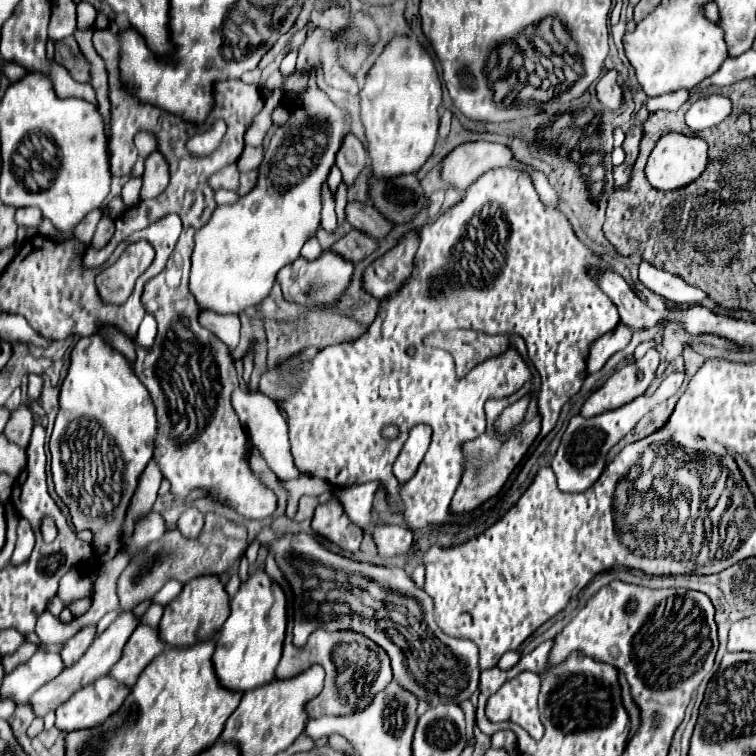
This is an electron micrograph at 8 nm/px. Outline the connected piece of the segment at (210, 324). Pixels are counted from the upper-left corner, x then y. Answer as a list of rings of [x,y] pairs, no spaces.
[[[200,310],[200,326],[208,328],[212,334],[216,334],[230,352],[238,344],[238,332],[240,332],[240,320],[236,314],[216,314],[212,310]]]

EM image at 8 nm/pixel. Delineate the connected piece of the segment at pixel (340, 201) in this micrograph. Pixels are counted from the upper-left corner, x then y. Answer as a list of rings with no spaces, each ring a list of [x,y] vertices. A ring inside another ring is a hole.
[[[342,181],[337,189],[337,193],[335,196],[336,202],[335,212],[337,215],[338,224],[341,224],[346,219],[345,206],[347,204],[347,194],[348,189],[344,182]]]

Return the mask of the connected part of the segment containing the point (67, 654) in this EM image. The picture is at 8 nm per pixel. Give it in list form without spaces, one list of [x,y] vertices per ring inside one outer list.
[[[86,626],[86,628],[82,628],[76,636],[72,636],[66,644],[64,644],[64,648],[62,648],[62,652],[60,652],[60,656],[62,656],[62,660],[64,660],[64,666],[72,666],[72,664],[76,664],[76,660],[80,660],[80,656],[88,650],[88,646],[90,646],[90,642],[94,640],[94,636],[96,636],[96,626]]]

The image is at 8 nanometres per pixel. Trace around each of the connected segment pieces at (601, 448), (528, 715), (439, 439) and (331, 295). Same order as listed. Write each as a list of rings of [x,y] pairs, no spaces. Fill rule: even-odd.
[[[672,372],[670,376],[664,378],[664,382],[660,384],[660,388],[652,394],[652,396],[638,396],[636,400],[632,400],[630,404],[592,416],[592,418],[582,418],[582,416],[572,416],[568,422],[568,428],[562,436],[560,448],[552,460],[552,470],[558,478],[558,488],[564,492],[584,492],[586,488],[590,488],[602,474],[604,466],[606,466],[606,454],[608,450],[620,440],[624,438],[634,426],[636,422],[648,414],[654,406],[658,406],[660,402],[664,402],[666,398],[670,398],[684,380],[682,372]]]
[[[520,672],[520,676],[508,680],[486,702],[486,716],[492,722],[510,720],[522,726],[534,740],[542,738],[544,726],[538,716],[538,690],[540,676],[534,672]]]
[[[496,168],[496,170],[486,172],[484,176],[480,176],[480,178],[466,190],[466,196],[464,196],[458,204],[454,204],[454,206],[450,206],[448,210],[444,210],[444,212],[438,216],[436,222],[422,226],[420,236],[422,236],[422,242],[420,242],[420,248],[418,248],[418,252],[416,252],[416,256],[414,256],[412,276],[396,290],[396,294],[386,296],[386,298],[380,302],[376,320],[370,324],[370,328],[368,328],[358,340],[340,342],[340,344],[334,344],[334,346],[326,346],[326,348],[322,348],[322,350],[316,354],[316,358],[314,358],[312,362],[302,364],[302,366],[300,366],[300,380],[302,380],[300,390],[298,390],[294,396],[290,396],[290,398],[286,398],[286,400],[282,402],[282,406],[284,406],[286,414],[288,414],[288,430],[290,430],[292,456],[294,456],[294,460],[296,460],[298,470],[304,472],[304,474],[316,476],[316,478],[324,478],[324,480],[328,480],[332,486],[348,486],[348,484],[354,484],[354,482],[374,482],[374,480],[380,482],[382,488],[384,488],[384,492],[386,492],[386,502],[388,502],[388,506],[390,506],[390,508],[402,506],[402,516],[404,516],[406,528],[408,528],[410,532],[414,532],[414,534],[416,534],[416,532],[422,532],[422,530],[426,530],[426,528],[440,526],[440,524],[444,524],[444,522],[450,520],[448,504],[450,504],[450,500],[452,500],[452,496],[454,496],[454,492],[456,492],[456,486],[458,486],[458,482],[460,482],[462,462],[464,462],[464,456],[462,456],[460,446],[462,446],[464,442],[474,440],[474,438],[478,438],[480,434],[484,434],[484,402],[488,399],[509,397],[517,392],[525,382],[532,378],[532,374],[526,362],[513,348],[507,349],[503,354],[494,356],[494,358],[490,358],[490,360],[484,360],[482,364],[478,364],[470,370],[464,378],[456,378],[456,374],[454,374],[454,362],[452,362],[452,358],[448,356],[448,352],[426,348],[426,346],[424,346],[424,336],[430,334],[430,332],[449,332],[460,329],[473,330],[487,335],[512,336],[512,334],[518,334],[518,336],[522,336],[522,338],[526,340],[526,346],[528,346],[528,358],[530,358],[530,362],[536,366],[536,370],[538,370],[540,376],[542,376],[542,388],[540,388],[540,396],[538,396],[538,408],[540,408],[540,414],[542,414],[544,422],[542,422],[540,436],[536,438],[536,442],[534,442],[534,446],[532,446],[532,448],[536,448],[538,442],[546,436],[546,424],[550,424],[550,430],[552,430],[552,428],[556,426],[556,420],[558,420],[558,416],[560,416],[562,406],[564,406],[574,394],[580,392],[580,388],[582,388],[582,384],[584,384],[584,380],[586,380],[586,374],[588,374],[586,358],[588,358],[588,348],[590,348],[590,344],[592,344],[598,336],[602,336],[604,332],[612,330],[612,328],[620,322],[620,320],[618,320],[618,310],[616,310],[614,302],[598,288],[598,284],[588,276],[588,272],[586,272],[586,268],[584,268],[584,266],[592,266],[592,264],[594,264],[594,266],[596,266],[596,264],[598,264],[598,266],[610,266],[610,264],[606,264],[604,260],[600,260],[598,256],[594,256],[594,254],[574,236],[574,232],[572,232],[572,228],[570,228],[570,222],[566,220],[566,216],[564,216],[562,212],[544,208],[544,204],[542,204],[540,198],[538,198],[538,192],[534,190],[532,180],[530,180],[526,174],[522,174],[522,172],[516,172],[516,170],[512,170],[512,168]],[[450,254],[452,254],[452,284],[440,286],[438,276],[440,276],[442,272],[448,272]],[[434,278],[436,278],[438,288],[436,288],[434,294],[428,294],[428,290],[432,290],[432,280],[434,280]],[[420,422],[432,426],[432,430],[434,430],[434,434],[432,434],[432,444],[430,444],[430,448],[428,448],[424,460],[420,462],[416,474],[414,474],[410,480],[406,480],[406,482],[400,482],[400,480],[394,476],[394,472],[392,472],[392,464],[394,464],[394,458],[398,456],[402,444],[404,444],[406,438],[408,438],[408,430],[410,430],[414,424],[420,424]],[[386,426],[398,426],[398,430],[400,430],[398,438],[392,438],[392,440],[384,438],[384,436],[382,436],[382,430],[384,430]]]
[[[322,252],[316,260],[308,260],[304,256],[298,256],[292,264],[288,264],[288,268],[282,268],[278,272],[276,280],[280,282],[286,300],[312,306],[312,304],[336,300],[338,294],[346,288],[350,276],[352,276],[352,270],[354,270],[354,264],[350,260],[344,260],[340,254]]]

